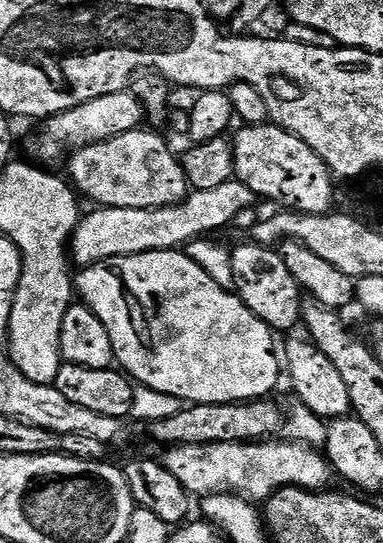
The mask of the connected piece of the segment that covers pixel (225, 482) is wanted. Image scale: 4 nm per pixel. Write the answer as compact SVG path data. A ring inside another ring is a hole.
M278 442L180 444L165 449L164 463L187 492L198 498L233 494L251 502L265 502L282 488L322 490L329 485L330 462L317 447L305 442L274 443Z

